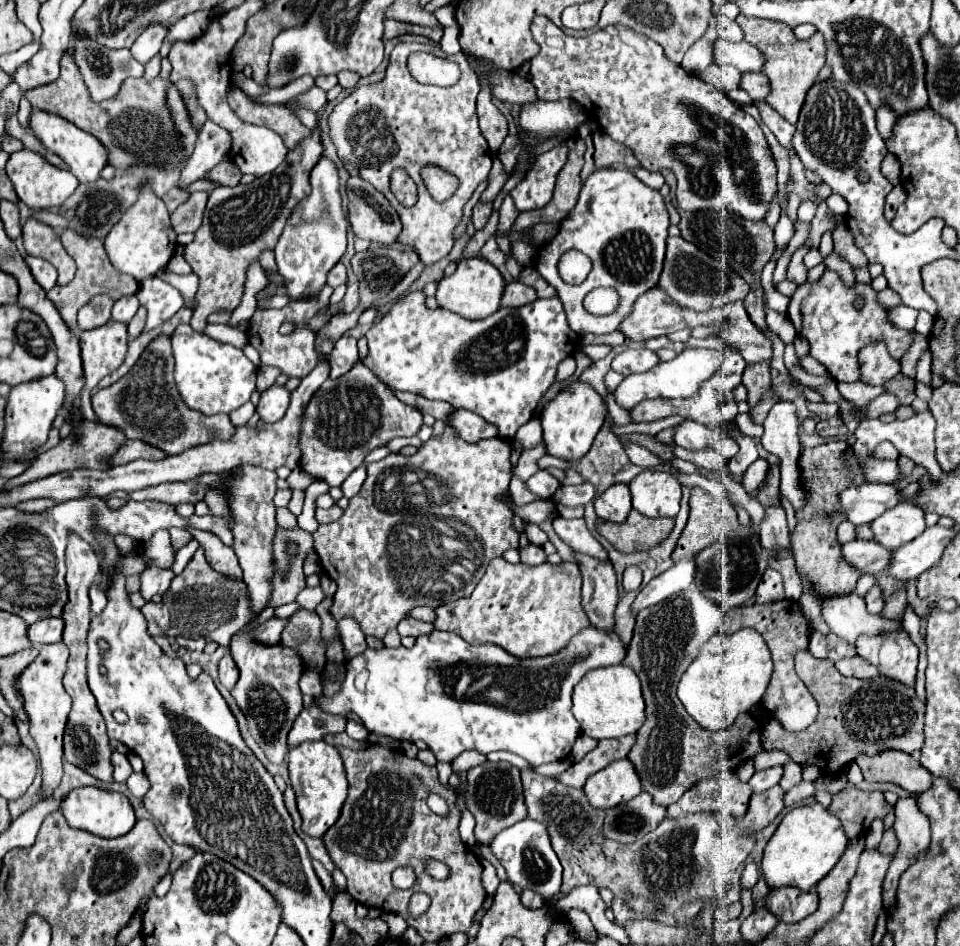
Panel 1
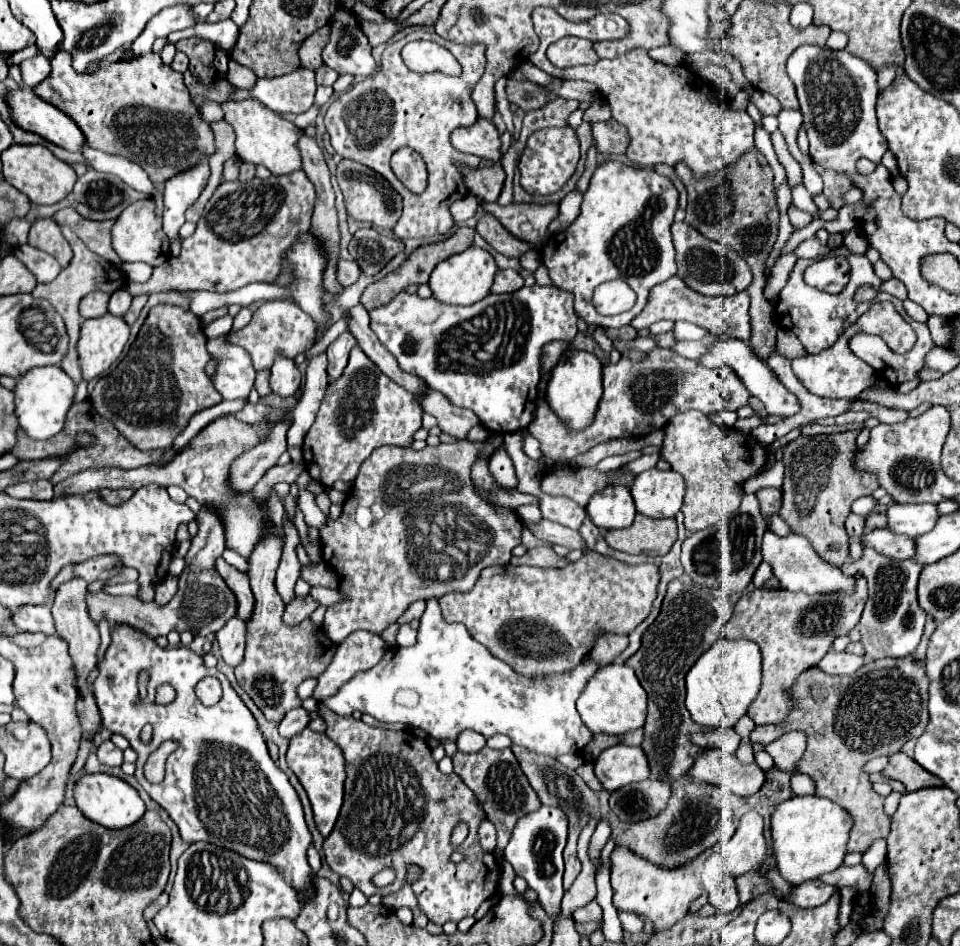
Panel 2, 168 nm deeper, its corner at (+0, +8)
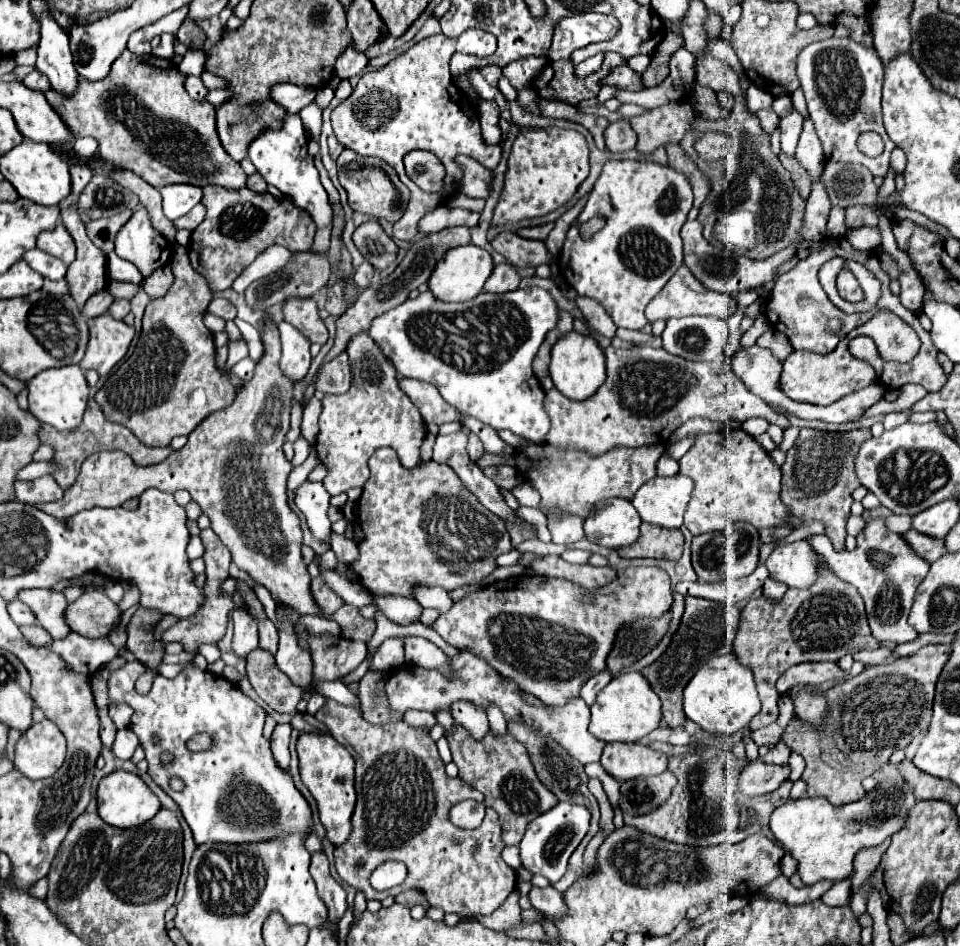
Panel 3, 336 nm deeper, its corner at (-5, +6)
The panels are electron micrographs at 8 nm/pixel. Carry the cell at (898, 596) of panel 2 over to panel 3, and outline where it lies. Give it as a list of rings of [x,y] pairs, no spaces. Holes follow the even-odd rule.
[[[873,518],[867,522],[867,526],[857,534],[857,548],[853,552],[837,552],[827,536],[811,536],[809,542],[825,558],[825,562],[833,566],[837,576],[857,588],[865,602],[873,636],[879,642],[905,644],[917,638],[917,632],[913,632],[913,628],[907,624],[907,616],[913,604],[915,590],[927,576],[929,568],[927,562],[913,552],[913,548],[903,540],[901,534],[885,528],[885,518]]]

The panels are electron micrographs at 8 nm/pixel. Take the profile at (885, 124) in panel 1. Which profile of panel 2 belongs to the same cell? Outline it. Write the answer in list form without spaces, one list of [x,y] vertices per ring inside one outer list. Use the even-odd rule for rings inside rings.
[[[890,66],[890,68],[882,68],[882,70],[878,72],[878,88],[880,88],[880,92],[882,92],[886,86],[890,86],[894,78],[896,78],[896,72],[894,72],[892,66]]]

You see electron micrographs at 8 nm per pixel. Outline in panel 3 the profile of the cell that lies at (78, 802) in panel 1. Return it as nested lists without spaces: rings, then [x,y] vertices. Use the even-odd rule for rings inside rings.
[[[117,770],[117,772],[105,776],[99,782],[97,802],[99,802],[99,816],[107,824],[111,824],[115,828],[135,828],[135,826],[141,826],[141,824],[151,820],[161,810],[161,802],[149,790],[149,786],[137,774],[131,774],[131,772],[125,772],[125,770]]]

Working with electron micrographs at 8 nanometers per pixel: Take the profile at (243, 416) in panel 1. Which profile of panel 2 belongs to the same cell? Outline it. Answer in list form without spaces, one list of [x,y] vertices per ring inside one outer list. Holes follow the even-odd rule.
[[[242,398],[230,401],[222,400],[219,404],[198,412],[191,418],[188,426],[175,438],[171,447],[182,448],[209,423],[224,414],[238,412],[244,406],[246,406],[246,400],[242,400]]]

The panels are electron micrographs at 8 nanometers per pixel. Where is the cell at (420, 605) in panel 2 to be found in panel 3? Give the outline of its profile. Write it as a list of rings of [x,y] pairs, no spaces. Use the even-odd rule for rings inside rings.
[[[375,596],[375,606],[395,624],[411,624],[419,620],[421,616],[421,606],[413,598],[403,598],[403,596]]]

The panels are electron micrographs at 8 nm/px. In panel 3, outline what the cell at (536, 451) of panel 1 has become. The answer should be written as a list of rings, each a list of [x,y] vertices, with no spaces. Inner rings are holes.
[[[635,344],[633,348],[609,346],[605,348],[605,356],[607,356],[607,378],[599,386],[599,390],[587,400],[569,400],[557,388],[551,388],[545,394],[545,410],[551,418],[551,430],[545,442],[561,446],[561,448],[587,450],[589,454],[601,454],[615,446],[639,448],[639,446],[649,446],[649,444],[659,444],[659,442],[669,440],[669,436],[683,422],[697,418],[697,416],[715,420],[715,422],[729,422],[729,420],[745,422],[749,418],[761,416],[767,422],[781,426],[783,430],[791,426],[787,414],[773,410],[761,398],[753,396],[745,388],[745,384],[719,362],[709,364],[709,362],[681,360],[679,356],[669,356],[669,352],[665,352],[663,348],[653,348],[653,346],[643,346],[643,344]]]

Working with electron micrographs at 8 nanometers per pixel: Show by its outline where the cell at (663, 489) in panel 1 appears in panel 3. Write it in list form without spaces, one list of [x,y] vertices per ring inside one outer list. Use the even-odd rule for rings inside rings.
[[[681,474],[671,478],[655,476],[637,490],[633,506],[647,524],[661,528],[681,528],[691,488],[693,480]]]

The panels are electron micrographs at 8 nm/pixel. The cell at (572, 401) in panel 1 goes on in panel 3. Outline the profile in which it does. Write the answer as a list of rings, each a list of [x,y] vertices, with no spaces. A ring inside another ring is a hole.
[[[571,330],[569,334],[561,336],[551,348],[549,372],[559,392],[563,392],[571,400],[583,400],[587,396],[593,396],[593,392],[597,392],[597,388],[605,380],[605,354],[595,338]]]

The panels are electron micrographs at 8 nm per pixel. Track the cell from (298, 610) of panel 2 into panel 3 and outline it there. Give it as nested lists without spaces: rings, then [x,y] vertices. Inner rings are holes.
[[[317,576],[313,582],[311,582],[311,588],[313,588],[313,596],[317,596],[317,602],[321,604],[321,608],[325,608],[325,612],[333,614],[337,612],[345,602],[341,596],[337,596],[321,576]]]

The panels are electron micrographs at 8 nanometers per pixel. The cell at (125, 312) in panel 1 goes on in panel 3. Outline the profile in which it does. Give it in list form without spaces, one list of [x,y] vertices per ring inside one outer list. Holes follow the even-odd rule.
[[[115,300],[109,308],[109,314],[117,320],[123,320],[129,314],[129,300]]]

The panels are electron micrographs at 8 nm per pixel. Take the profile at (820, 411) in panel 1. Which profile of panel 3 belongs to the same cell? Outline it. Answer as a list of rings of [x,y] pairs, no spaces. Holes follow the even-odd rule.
[[[791,426],[791,428],[787,428],[785,430],[785,434],[783,434],[783,442],[781,442],[781,446],[779,446],[779,450],[783,450],[783,452],[787,452],[791,446],[793,446],[793,442],[797,440],[797,436],[799,436],[799,428],[795,428],[795,426]]]

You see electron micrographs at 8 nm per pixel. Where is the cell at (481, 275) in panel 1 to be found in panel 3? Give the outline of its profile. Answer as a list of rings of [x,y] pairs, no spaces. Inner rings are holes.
[[[467,244],[459,248],[449,248],[449,252],[445,252],[445,256],[435,264],[427,284],[429,290],[443,302],[465,302],[483,292],[483,284],[491,276],[491,270],[493,270],[491,256],[483,248]]]

